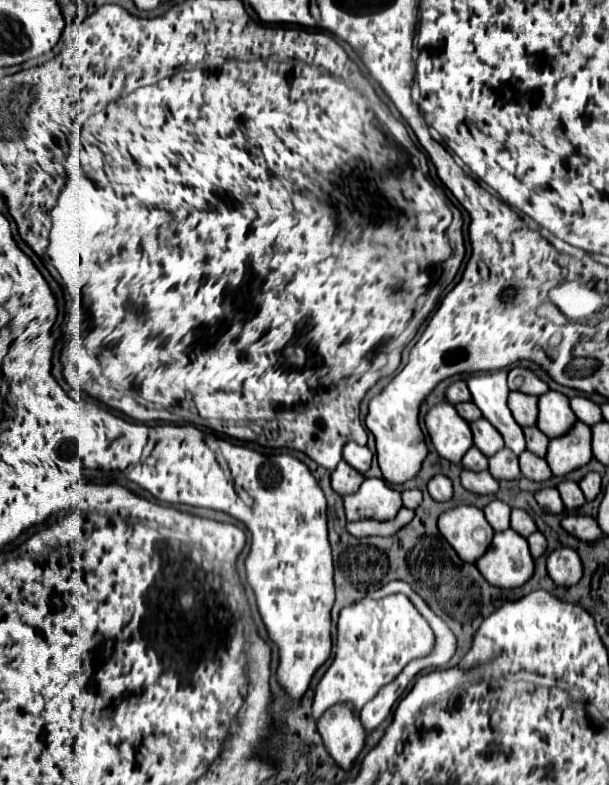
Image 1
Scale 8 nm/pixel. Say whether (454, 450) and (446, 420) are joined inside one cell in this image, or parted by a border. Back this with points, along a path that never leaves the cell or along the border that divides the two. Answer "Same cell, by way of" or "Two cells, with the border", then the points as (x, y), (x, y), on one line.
Same cell, by way of (451, 440)

